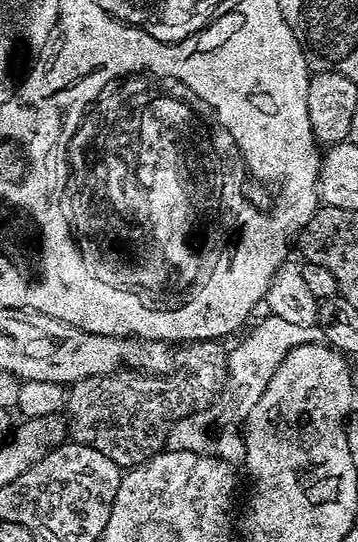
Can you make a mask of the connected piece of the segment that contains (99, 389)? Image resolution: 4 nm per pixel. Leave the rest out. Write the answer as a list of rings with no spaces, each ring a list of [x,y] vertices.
[[[218,340],[192,344],[191,361],[175,370],[145,373],[124,367],[115,373],[75,382],[67,389],[65,404],[70,440],[109,455],[109,459],[121,467],[142,465],[156,453],[164,452],[172,427],[216,400],[228,364],[227,353],[219,345],[222,344]]]

